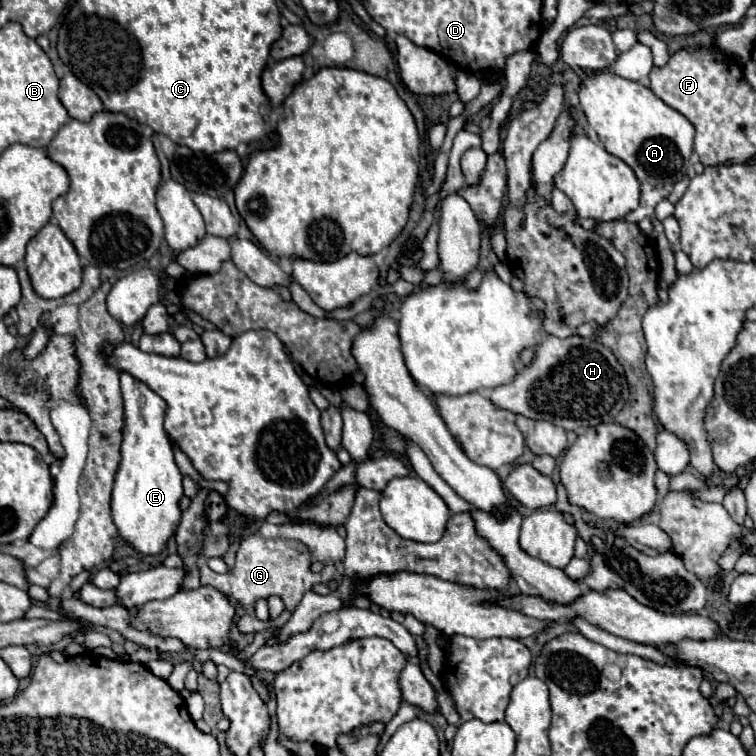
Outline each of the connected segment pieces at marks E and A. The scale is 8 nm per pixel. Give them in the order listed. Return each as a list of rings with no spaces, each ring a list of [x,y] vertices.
[[[120,373],[120,385],[124,399],[124,431],[110,503],[112,519],[126,543],[134,545],[140,553],[156,555],[166,549],[182,517],[178,507],[182,497],[182,473],[174,461],[172,441],[164,429],[166,401],[128,373]]]
[[[594,73],[582,79],[578,99],[588,125],[594,127],[606,151],[622,159],[640,181],[666,185],[668,181],[678,183],[688,173],[694,125],[656,97],[650,87],[614,73]]]

